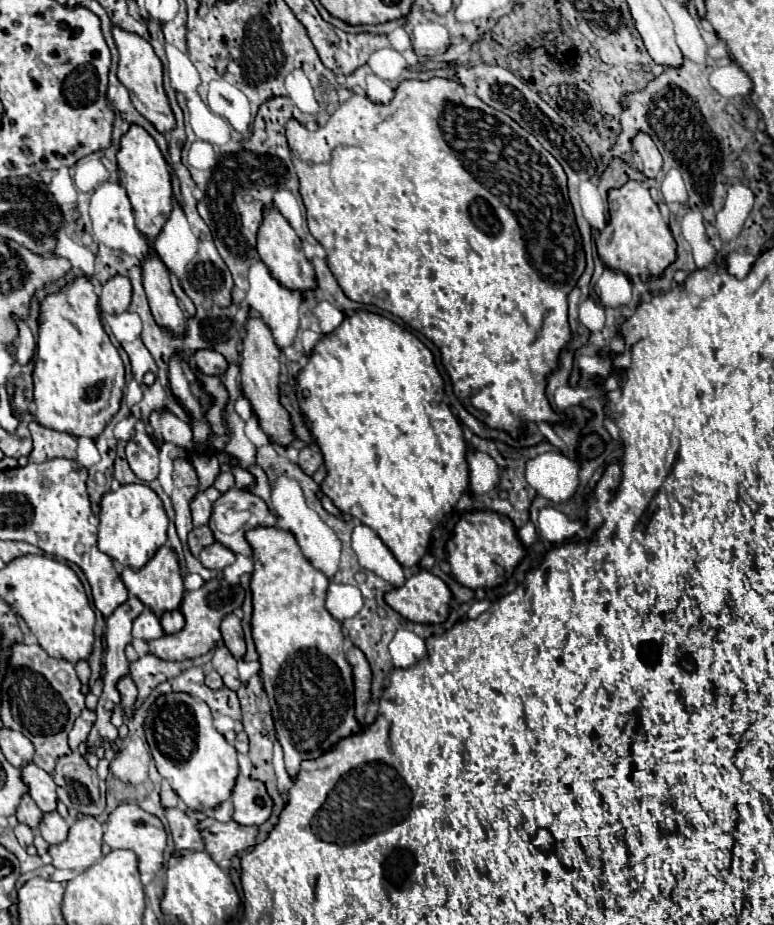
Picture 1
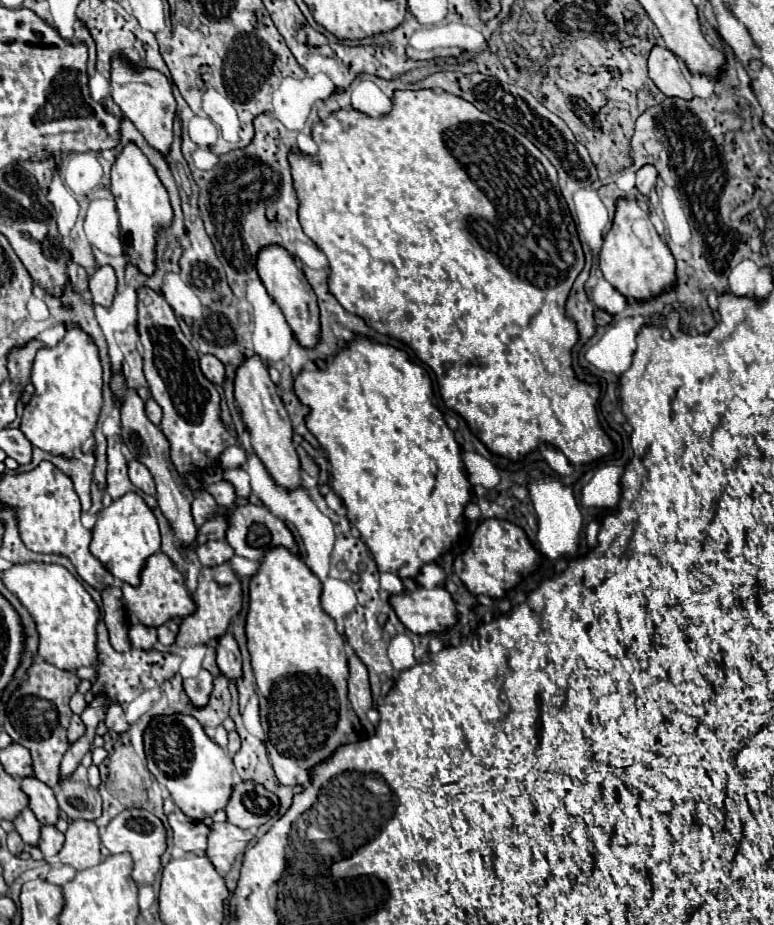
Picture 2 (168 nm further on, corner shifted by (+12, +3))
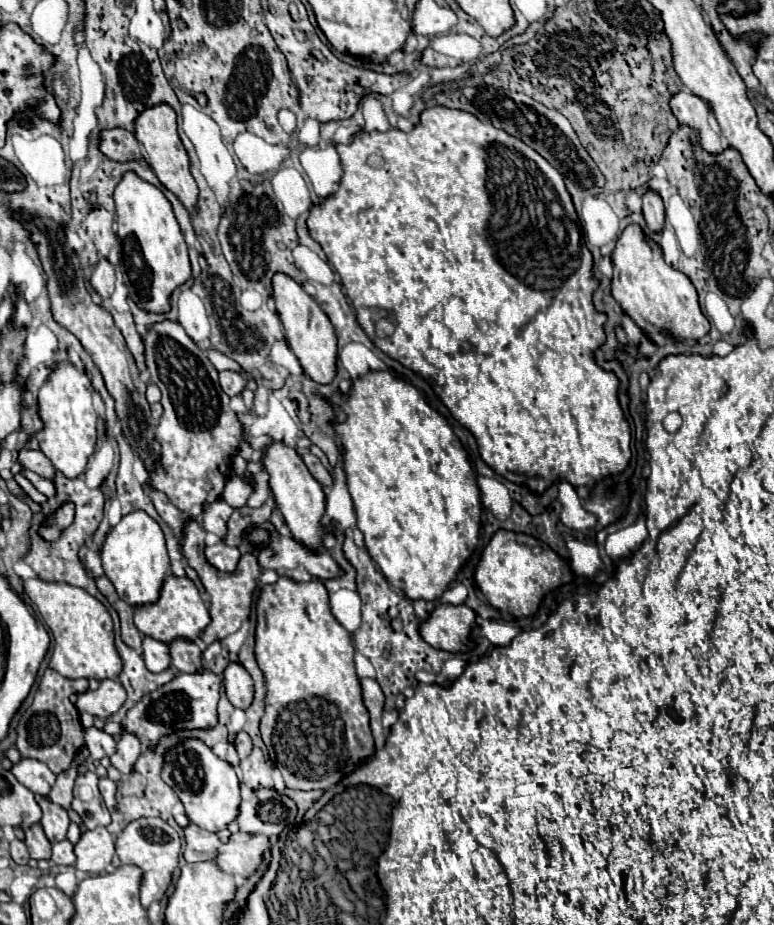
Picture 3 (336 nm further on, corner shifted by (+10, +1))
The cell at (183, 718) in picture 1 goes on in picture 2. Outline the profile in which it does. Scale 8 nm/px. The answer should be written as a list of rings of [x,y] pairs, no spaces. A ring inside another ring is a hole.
[[[174,713],[174,715],[158,715],[152,717],[148,727],[144,729],[144,749],[146,749],[146,759],[148,759],[148,769],[156,777],[160,785],[164,785],[174,803],[190,817],[190,819],[204,819],[212,817],[218,809],[224,809],[230,793],[232,793],[232,771],[234,763],[228,755],[226,749],[222,749],[214,739],[210,739],[202,725],[198,723],[196,717],[184,715],[184,713]]]

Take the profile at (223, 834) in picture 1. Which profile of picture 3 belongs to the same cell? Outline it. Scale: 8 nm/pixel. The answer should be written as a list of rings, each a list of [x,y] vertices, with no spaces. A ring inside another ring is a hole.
[[[234,833],[228,843],[222,845],[218,855],[218,867],[224,873],[236,877],[250,877],[264,861],[264,853],[270,849],[266,835]]]

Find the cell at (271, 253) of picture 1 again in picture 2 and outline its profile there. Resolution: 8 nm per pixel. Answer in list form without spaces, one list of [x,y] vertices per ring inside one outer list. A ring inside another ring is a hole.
[[[266,245],[260,249],[258,259],[256,259],[256,271],[266,287],[266,291],[270,293],[270,297],[280,305],[282,313],[286,315],[286,321],[290,325],[290,329],[294,331],[296,339],[304,345],[304,347],[314,347],[318,341],[318,331],[320,331],[320,313],[316,307],[316,295],[308,283],[308,279],[304,277],[302,269],[296,267],[294,257],[282,247],[282,245]]]

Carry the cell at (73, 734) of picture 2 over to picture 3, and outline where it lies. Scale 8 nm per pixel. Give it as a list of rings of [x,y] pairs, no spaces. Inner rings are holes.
[[[90,727],[86,729],[86,749],[90,751],[92,761],[100,761],[102,757],[112,757],[116,753],[116,741],[108,733]]]

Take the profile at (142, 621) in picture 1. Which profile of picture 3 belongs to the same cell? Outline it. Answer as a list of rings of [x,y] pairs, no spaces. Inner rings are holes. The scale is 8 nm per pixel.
[[[146,637],[144,639],[144,661],[146,661],[146,667],[152,671],[152,673],[162,673],[170,667],[170,653],[168,653],[168,645],[160,643],[160,641],[154,641],[152,637]]]

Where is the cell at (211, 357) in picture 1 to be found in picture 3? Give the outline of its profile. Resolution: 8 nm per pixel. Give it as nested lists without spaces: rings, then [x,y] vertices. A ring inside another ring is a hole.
[[[222,371],[220,373],[220,385],[224,389],[226,395],[234,397],[234,395],[240,395],[244,389],[246,389],[246,379],[234,371]]]

